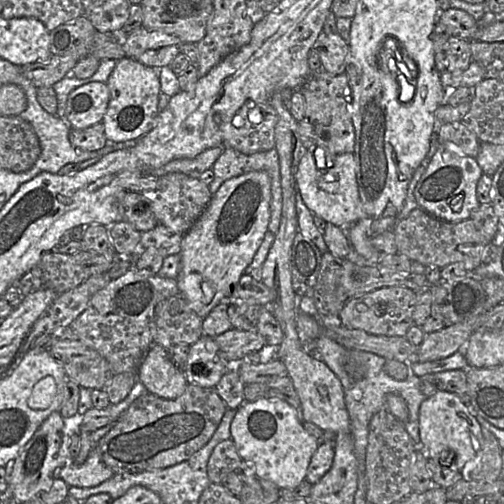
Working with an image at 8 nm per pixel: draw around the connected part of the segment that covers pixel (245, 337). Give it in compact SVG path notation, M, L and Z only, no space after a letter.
M230 329L214 340L227 361L242 360L248 353L260 351L266 346L265 338L258 331Z

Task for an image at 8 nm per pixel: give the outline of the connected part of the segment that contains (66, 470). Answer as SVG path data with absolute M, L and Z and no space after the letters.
M93 447L82 464L68 462L59 469L57 477L63 479L69 487L90 488L110 479L114 472L108 468L101 458L97 447Z

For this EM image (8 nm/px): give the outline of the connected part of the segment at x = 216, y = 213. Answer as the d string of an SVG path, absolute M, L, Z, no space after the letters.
M252 171L230 178L223 182L193 226L182 236L181 269L177 283L180 295L190 308L202 319L206 318L214 307L231 296L245 269L252 262L270 220L271 181L264 171Z

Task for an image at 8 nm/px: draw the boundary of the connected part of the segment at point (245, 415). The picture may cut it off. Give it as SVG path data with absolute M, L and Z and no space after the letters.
M278 398L245 401L232 420L231 439L242 460L252 462L255 475L282 488L295 488L306 479L308 467L319 444L299 422L296 410Z

